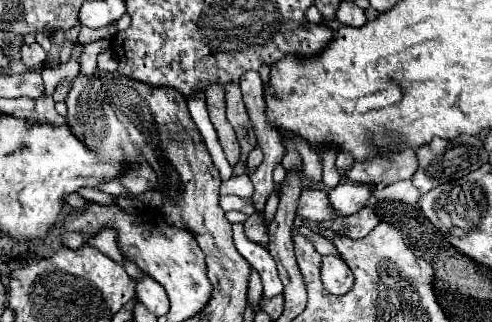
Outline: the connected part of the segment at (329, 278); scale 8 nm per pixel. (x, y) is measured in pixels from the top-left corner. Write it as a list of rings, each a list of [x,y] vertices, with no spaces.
[[[323,256],[323,264],[321,264],[321,282],[325,284],[325,288],[335,294],[347,294],[353,288],[353,274],[349,270],[349,266],[345,264],[343,258],[337,256]]]

